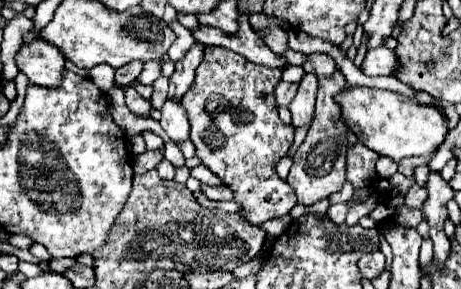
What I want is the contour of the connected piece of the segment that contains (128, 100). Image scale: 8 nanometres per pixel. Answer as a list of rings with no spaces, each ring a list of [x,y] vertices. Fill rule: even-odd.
[[[127,86],[127,88],[123,88],[123,90],[125,90],[125,104],[127,104],[127,108],[129,108],[135,116],[145,116],[145,118],[149,118],[149,114],[151,114],[151,104],[149,104],[149,100],[141,98],[133,86]]]

